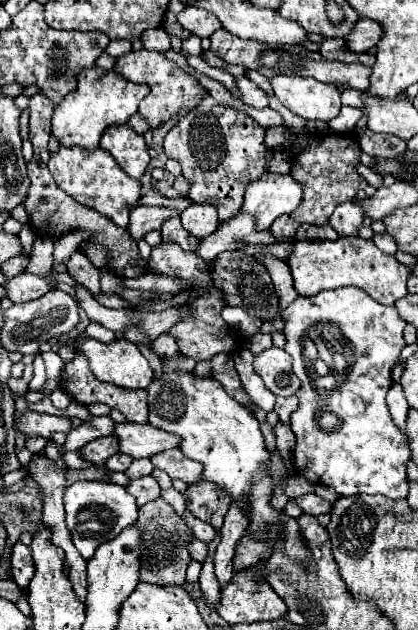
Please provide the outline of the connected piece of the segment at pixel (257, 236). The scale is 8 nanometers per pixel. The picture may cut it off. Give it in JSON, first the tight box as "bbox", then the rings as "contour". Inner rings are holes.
{"bbox":[196,211,282,261],"contour":[[[240,211],[238,215],[234,215],[234,219],[222,223],[210,237],[202,239],[196,255],[200,255],[204,261],[212,261],[222,251],[242,249],[246,245],[268,245],[279,242],[282,240],[272,237],[270,231],[258,231],[254,217]]]}

